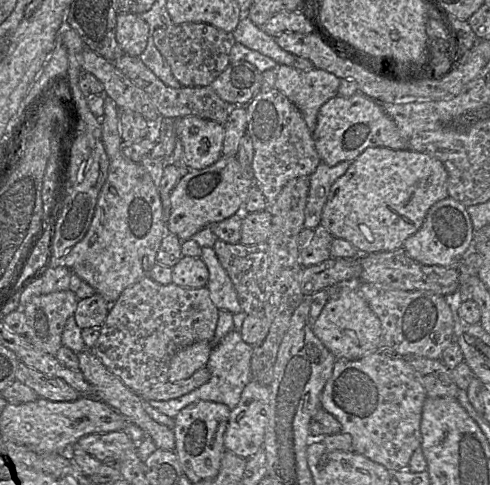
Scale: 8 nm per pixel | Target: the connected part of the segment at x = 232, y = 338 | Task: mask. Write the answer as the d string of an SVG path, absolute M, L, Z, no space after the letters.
M234 329L211 349L206 364L206 368L210 372L210 379L208 382L181 397L168 401L151 400L148 403L159 412L173 419L175 419L183 408L198 401L222 403L225 404L231 412L239 403L243 389L251 381L250 362L252 352L253 346L245 343L241 333Z

